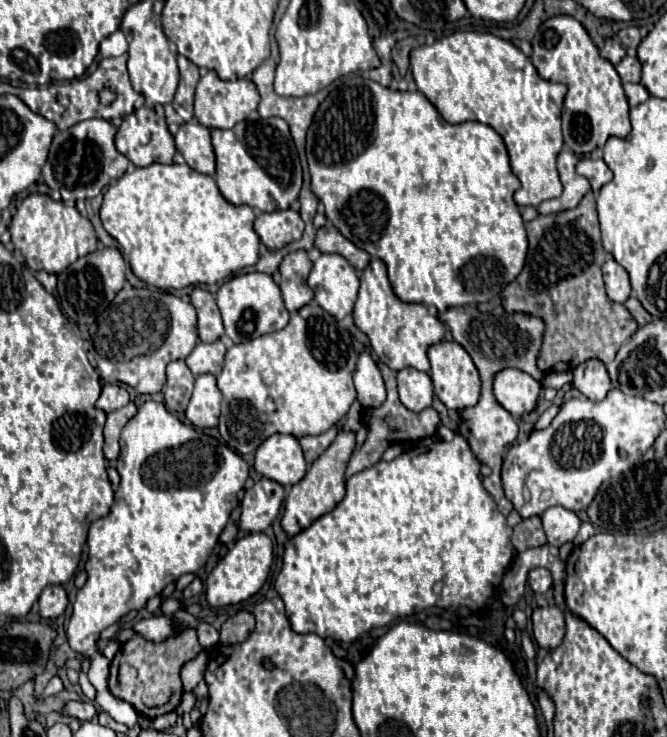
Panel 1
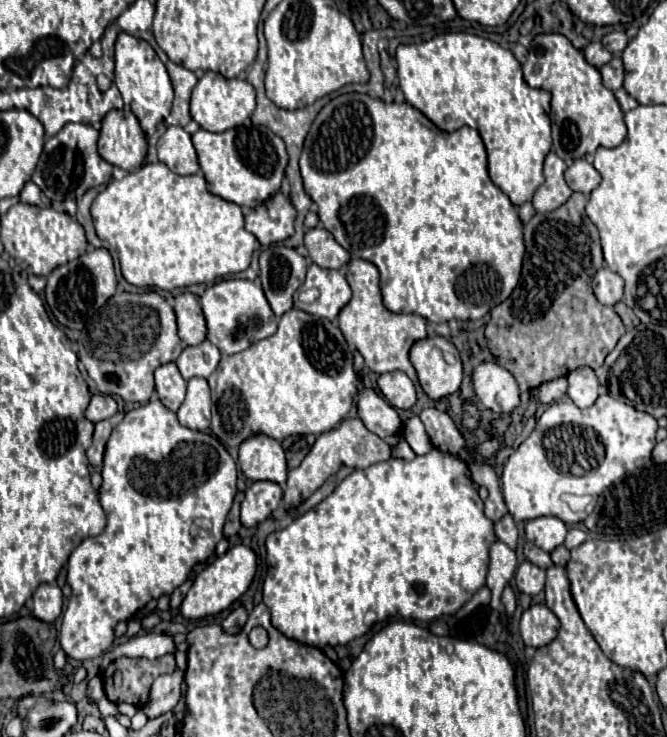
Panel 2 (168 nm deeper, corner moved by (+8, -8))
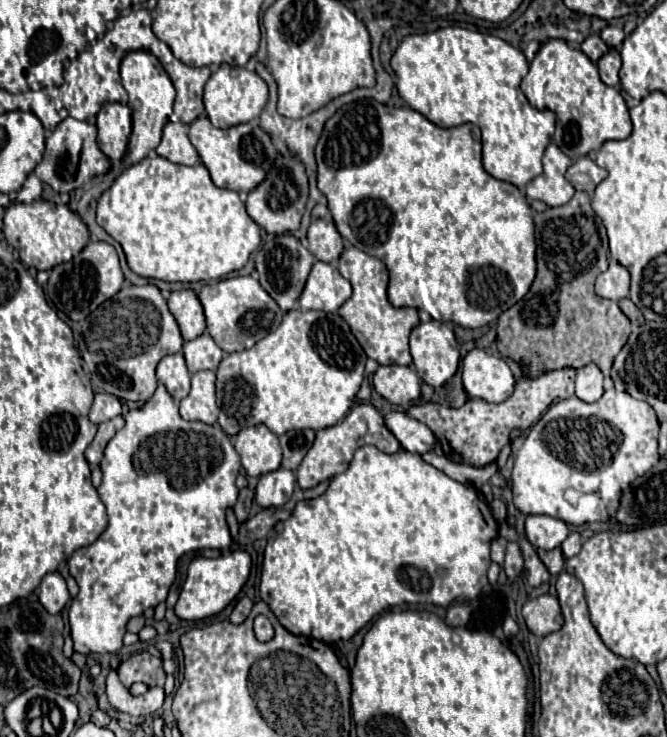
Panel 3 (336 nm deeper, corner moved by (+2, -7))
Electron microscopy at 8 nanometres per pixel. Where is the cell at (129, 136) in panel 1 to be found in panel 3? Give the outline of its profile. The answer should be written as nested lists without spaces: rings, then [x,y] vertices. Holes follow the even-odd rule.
[[[106,103],[96,115],[98,145],[110,161],[120,161],[126,155],[128,137],[132,131],[132,111],[122,103]]]

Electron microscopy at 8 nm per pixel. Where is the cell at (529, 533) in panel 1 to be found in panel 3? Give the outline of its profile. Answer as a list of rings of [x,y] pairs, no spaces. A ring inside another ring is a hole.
[[[556,547],[552,551],[544,551],[544,549],[538,549],[538,555],[542,559],[542,563],[548,567],[550,575],[558,575],[562,569],[564,569],[564,555],[562,555],[562,549]]]

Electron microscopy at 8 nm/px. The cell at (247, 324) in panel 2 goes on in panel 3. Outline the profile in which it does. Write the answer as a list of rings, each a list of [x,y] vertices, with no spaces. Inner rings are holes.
[[[232,277],[232,279],[222,279],[214,285],[212,283],[204,285],[202,291],[198,293],[198,299],[206,315],[206,331],[218,343],[218,347],[222,347],[224,353],[244,351],[252,347],[268,333],[276,331],[284,317],[276,301],[252,277]]]

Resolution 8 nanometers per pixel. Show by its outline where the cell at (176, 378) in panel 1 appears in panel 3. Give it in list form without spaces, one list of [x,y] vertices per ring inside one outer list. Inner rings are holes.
[[[180,351],[172,353],[172,355],[164,355],[160,359],[158,369],[156,369],[156,377],[160,383],[166,385],[166,389],[170,391],[170,395],[176,401],[184,399],[190,391],[190,373],[186,369],[184,355]]]

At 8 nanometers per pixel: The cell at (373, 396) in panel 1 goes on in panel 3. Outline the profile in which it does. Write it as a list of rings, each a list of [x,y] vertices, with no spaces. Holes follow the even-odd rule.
[[[398,411],[384,413],[384,421],[386,421],[386,427],[400,441],[402,449],[406,449],[410,453],[416,453],[416,455],[424,455],[424,453],[434,449],[436,437],[424,423],[420,423],[416,419],[410,419],[408,415],[398,413]]]

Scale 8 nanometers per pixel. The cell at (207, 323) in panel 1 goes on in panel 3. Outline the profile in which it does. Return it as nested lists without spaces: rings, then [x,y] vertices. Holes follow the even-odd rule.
[[[180,289],[180,291],[172,291],[168,297],[168,307],[170,313],[174,315],[174,319],[180,325],[182,337],[184,341],[196,339],[198,335],[204,333],[206,329],[206,317],[202,311],[202,305],[198,303],[198,297],[192,289]]]

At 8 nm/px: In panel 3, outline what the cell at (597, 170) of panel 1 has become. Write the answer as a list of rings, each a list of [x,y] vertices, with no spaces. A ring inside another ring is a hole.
[[[580,157],[568,171],[566,179],[572,183],[576,191],[586,191],[588,195],[594,193],[596,185],[606,177],[606,169],[598,167],[590,157]]]

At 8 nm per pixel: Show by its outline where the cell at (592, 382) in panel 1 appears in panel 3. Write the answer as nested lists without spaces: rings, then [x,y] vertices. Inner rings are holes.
[[[588,363],[576,373],[576,397],[592,403],[602,397],[602,373],[594,363]]]

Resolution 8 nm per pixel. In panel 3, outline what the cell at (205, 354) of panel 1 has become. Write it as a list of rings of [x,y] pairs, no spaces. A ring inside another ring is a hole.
[[[202,333],[200,337],[186,341],[182,353],[186,357],[186,365],[188,365],[190,373],[196,373],[196,371],[202,371],[202,369],[216,371],[218,363],[224,357],[222,349],[214,343],[214,339],[208,333]]]

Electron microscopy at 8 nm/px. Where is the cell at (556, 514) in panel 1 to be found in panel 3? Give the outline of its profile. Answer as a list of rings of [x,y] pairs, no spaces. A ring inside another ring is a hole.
[[[528,515],[526,537],[534,547],[540,547],[546,551],[556,549],[568,537],[568,525],[548,515]]]

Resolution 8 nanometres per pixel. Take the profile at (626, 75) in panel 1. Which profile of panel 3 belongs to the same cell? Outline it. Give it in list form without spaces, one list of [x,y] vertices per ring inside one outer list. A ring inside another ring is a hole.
[[[608,49],[600,59],[598,59],[598,71],[600,71],[600,79],[606,83],[606,85],[612,85],[616,87],[620,83],[618,79],[618,71],[620,71],[620,53],[616,49]]]

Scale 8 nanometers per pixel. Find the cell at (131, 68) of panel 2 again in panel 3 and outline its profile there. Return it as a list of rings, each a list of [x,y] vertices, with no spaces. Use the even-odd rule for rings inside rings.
[[[132,51],[124,57],[120,65],[122,73],[122,85],[128,91],[128,103],[132,107],[132,135],[128,139],[128,155],[122,159],[122,167],[132,167],[140,163],[152,149],[158,147],[162,137],[162,127],[168,121],[168,115],[172,115],[172,103],[174,103],[174,85],[170,77],[166,75],[160,61],[146,51]]]

